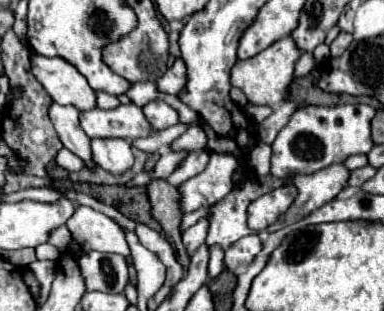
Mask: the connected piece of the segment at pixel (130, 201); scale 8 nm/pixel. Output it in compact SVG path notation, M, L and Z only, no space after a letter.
M89 186L91 196L101 200L103 204L115 206L127 218L147 224L153 230L161 232L161 226L151 216L151 206L145 194L145 188L125 188L125 186Z

